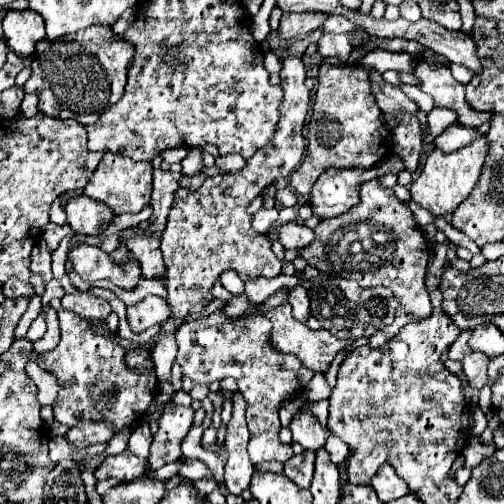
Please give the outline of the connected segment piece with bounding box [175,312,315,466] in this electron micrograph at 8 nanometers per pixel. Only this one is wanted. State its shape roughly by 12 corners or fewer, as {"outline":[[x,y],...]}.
{"outline":[[261,314],[183,322],[195,384],[245,382],[249,458],[287,462],[279,406],[315,374],[269,346]]}

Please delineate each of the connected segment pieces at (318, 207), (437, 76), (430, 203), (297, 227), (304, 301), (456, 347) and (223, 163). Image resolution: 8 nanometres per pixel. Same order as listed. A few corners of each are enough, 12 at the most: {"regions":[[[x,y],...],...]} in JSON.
{"regions":[[[396,154],[369,170],[329,168],[311,190],[319,218],[361,202],[363,182],[404,170]],[[419,62],[413,74],[435,106],[479,128],[493,112],[467,104],[465,84],[449,66]],[[485,138],[433,150],[409,192],[435,218],[477,186]],[[299,222],[279,228],[285,248],[299,250],[313,242],[315,232]],[[299,284],[289,294],[293,316],[309,320],[309,296]],[[463,332],[449,350],[451,360],[463,362],[471,354],[471,332]],[[241,154],[219,156],[207,176],[235,174],[245,168]]]}

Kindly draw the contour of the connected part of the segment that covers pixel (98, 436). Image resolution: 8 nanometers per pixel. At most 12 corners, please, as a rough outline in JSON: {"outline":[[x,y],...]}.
{"outline":[[83,422],[67,432],[75,448],[109,442],[109,422]]}

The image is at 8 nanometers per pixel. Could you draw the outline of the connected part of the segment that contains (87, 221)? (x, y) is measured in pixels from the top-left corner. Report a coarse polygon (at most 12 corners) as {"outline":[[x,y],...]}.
{"outline":[[71,198],[67,224],[81,236],[101,234],[113,218],[105,204]]}

